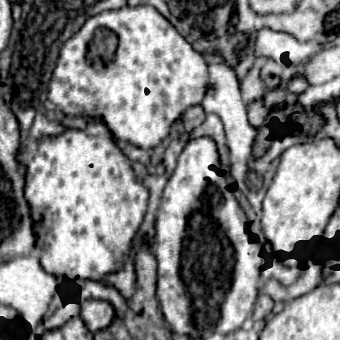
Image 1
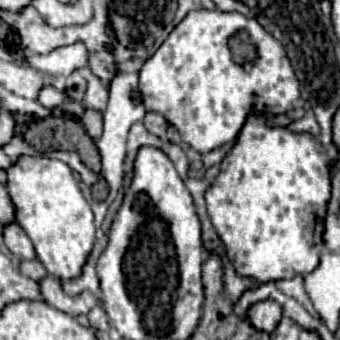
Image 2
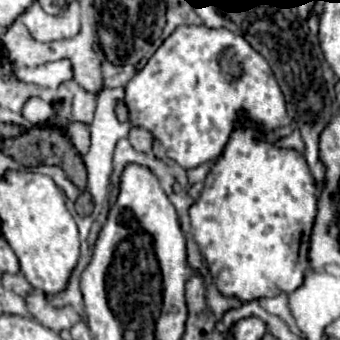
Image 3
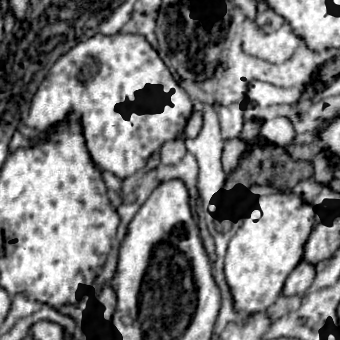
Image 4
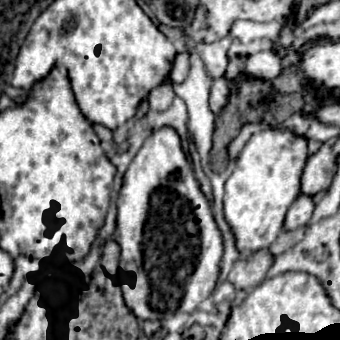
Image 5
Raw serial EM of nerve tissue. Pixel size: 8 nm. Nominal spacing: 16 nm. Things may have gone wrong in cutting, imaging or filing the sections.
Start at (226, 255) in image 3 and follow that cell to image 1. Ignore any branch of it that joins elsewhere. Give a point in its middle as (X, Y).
(86, 205)

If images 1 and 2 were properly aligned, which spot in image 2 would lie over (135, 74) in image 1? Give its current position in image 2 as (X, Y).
(211, 77)

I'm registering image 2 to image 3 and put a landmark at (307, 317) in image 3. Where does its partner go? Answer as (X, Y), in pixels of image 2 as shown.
(324, 299)

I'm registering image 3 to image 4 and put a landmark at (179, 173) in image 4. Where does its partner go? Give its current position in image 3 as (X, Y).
(131, 160)

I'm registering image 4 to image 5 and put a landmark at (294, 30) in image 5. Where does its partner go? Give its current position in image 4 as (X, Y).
(312, 99)

